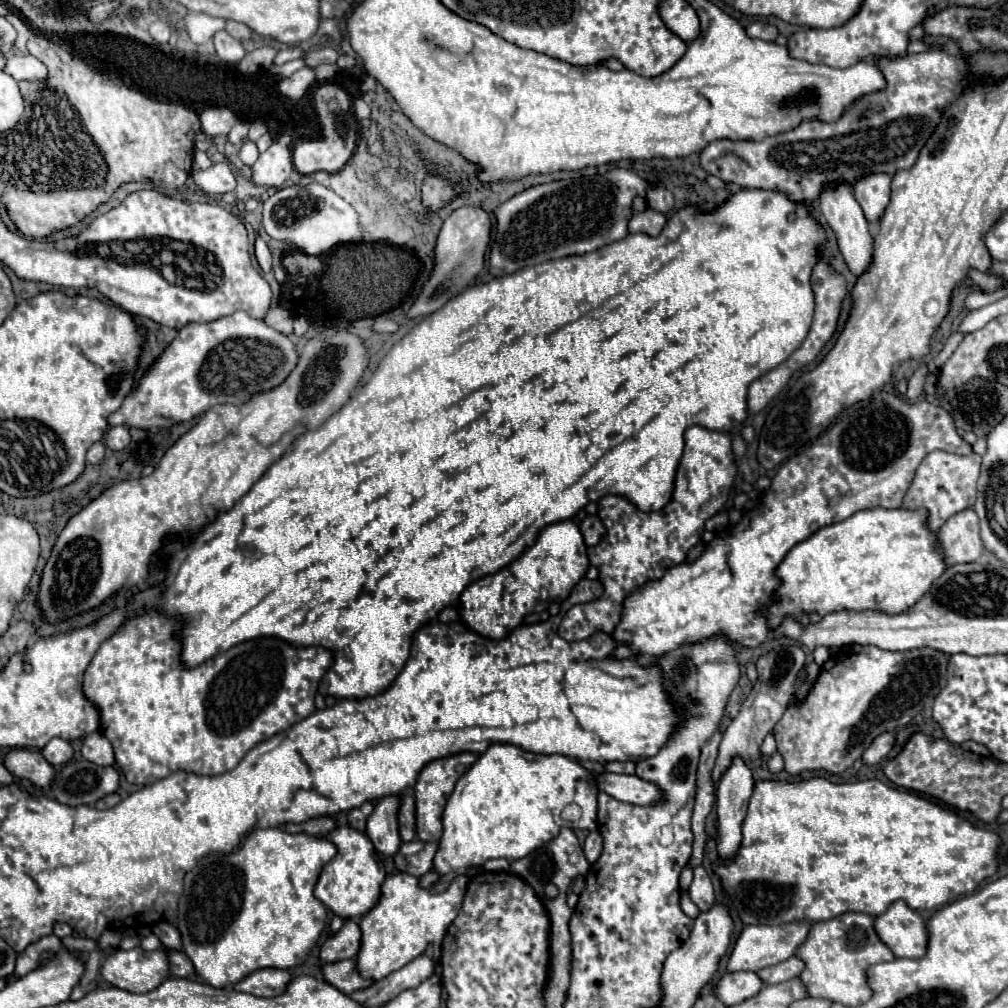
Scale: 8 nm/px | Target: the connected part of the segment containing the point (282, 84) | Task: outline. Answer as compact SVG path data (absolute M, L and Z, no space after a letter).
M303 67L295 71L291 77L279 81L279 91L289 99L299 99L305 95L305 91L317 81L317 75L311 67Z

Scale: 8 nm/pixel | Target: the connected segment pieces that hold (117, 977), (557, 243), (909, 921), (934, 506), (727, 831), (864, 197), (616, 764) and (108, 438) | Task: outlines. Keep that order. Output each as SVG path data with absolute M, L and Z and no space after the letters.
M115 947L113 953L103 957L99 973L109 985L131 993L147 993L169 977L163 949L145 951L141 947L129 951Z
M617 167L605 175L553 181L521 191L495 211L497 237L491 247L489 273L515 273L525 265L531 267L549 259L583 255L623 239L627 235L633 197L645 197L647 189L647 181L639 179L633 171Z
M895 901L885 913L875 917L877 937L895 957L919 959L927 949L927 931L923 917L905 901Z
M947 451L929 453L917 467L913 483L907 489L901 507L903 509L925 509L927 527L929 527L929 531L937 533L949 517L965 511L965 509L973 509L975 485L979 479L979 465L981 465L979 455L955 455L955 453L947 453Z
M735 755L717 785L717 851L723 859L729 859L741 843L741 823L745 819L751 793L751 769L743 757Z
M871 173L855 181L853 185L855 199L863 207L865 217L869 221L877 221L883 215L889 203L889 191L891 191L889 185L891 185L891 177L883 173Z
M613 761L613 763L605 763L605 771L631 775L635 771L635 763L633 761Z
M119 425L119 427L111 427L111 429L107 431L107 435L105 435L105 445L107 445L109 449L113 449L113 451L121 451L121 449L125 449L125 447L129 445L129 441L131 441L129 429L123 427L123 425Z

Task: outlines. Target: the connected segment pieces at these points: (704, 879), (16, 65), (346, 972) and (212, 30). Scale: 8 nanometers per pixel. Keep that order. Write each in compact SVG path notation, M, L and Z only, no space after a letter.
M695 867L695 877L693 883L689 887L689 895L691 901L701 909L701 911L709 911L715 903L715 891L713 891L713 883L707 875L707 871L703 867Z
M11 55L7 59L5 73L17 81L39 81L47 77L47 67L33 55Z
M347 959L347 961L337 961L337 963L329 963L321 967L323 979L333 985L335 989L343 991L345 995L357 991L357 989L365 989L371 985L371 981L361 979L361 975L355 969L355 961Z
M191 13L183 21L185 21L185 29L187 29L191 41L197 43L197 45L203 45L203 43L211 41L213 35L223 29L223 23L225 23L223 19L199 15L199 13Z

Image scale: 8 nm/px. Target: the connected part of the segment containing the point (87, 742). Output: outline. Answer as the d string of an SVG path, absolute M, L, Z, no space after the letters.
M95 731L91 735L87 735L83 739L83 747L81 747L81 755L91 761L91 763L99 763L99 765L113 765L113 747L111 743L105 739L103 733Z

